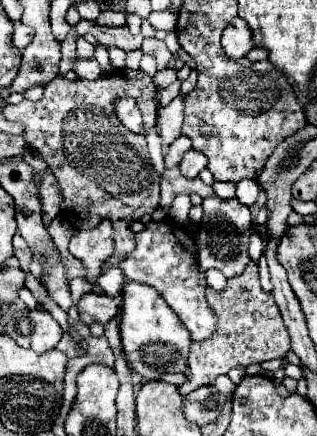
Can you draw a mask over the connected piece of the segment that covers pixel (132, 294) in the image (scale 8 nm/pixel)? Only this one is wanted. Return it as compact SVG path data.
M126 282L122 288L122 318L120 318L122 348L130 362L130 368L138 372L144 380L162 380L166 372L184 372L190 354L190 332L180 322L178 316L166 306L158 290Z

